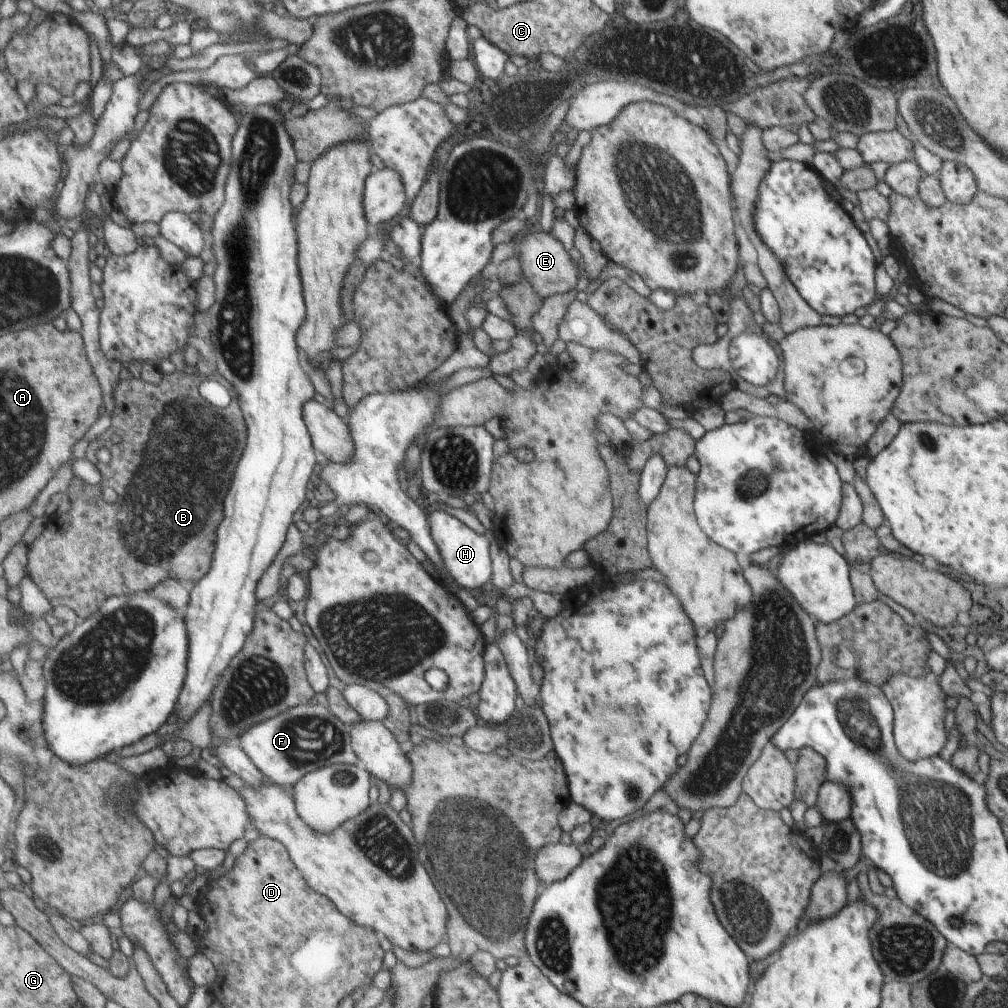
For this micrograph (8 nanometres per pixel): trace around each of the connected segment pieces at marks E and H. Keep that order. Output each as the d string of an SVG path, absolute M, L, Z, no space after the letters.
M537 227L527 230L523 236L518 236L511 243L496 245L494 258L496 261L501 261L514 253L519 254L523 276L540 297L547 298L550 295L569 292L571 288L574 288L578 276L581 275L582 263L573 262L557 238L553 238L549 233L541 232Z
M433 511L426 517L430 526L430 535L436 544L438 553L442 558L447 576L459 588L463 588L469 592L481 588L481 584L485 584L491 576L491 564L489 564L489 544L494 540L490 530L486 530L483 534L475 534L465 524L461 523L457 518L445 513L444 511Z

